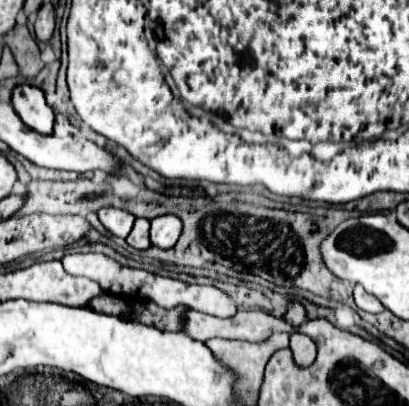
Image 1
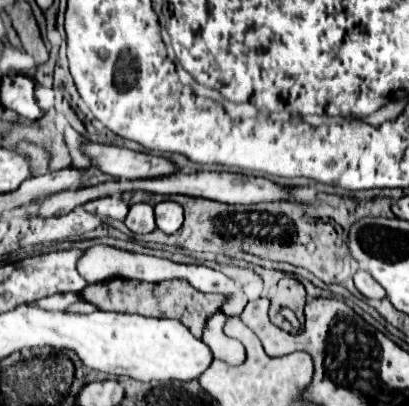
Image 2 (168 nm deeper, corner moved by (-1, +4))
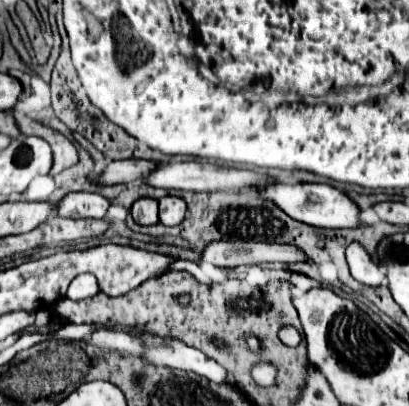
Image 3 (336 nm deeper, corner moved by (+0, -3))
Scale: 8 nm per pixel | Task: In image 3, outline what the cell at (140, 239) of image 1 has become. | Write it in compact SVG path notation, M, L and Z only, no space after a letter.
M139 199L133 203L131 207L131 215L135 219L135 223L139 225L157 225L159 217L157 217L157 201L155 199Z

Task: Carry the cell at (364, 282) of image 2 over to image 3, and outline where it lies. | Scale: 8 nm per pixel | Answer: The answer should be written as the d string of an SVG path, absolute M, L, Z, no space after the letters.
M351 243L347 247L347 263L351 269L351 275L369 287L385 285L385 275L379 271L379 267L371 261L371 257L365 253L365 249L359 243Z

